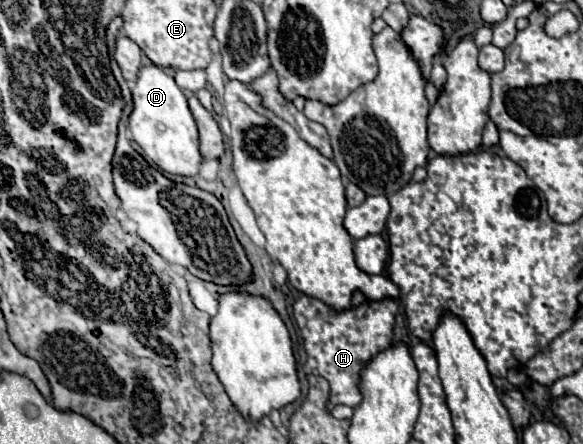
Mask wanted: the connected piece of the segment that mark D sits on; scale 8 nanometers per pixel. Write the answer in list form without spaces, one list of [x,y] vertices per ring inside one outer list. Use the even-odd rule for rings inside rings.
[[[142,66],[132,88],[134,110],[130,114],[130,132],[146,158],[164,172],[178,176],[198,176],[202,156],[198,146],[198,126],[194,122],[188,98],[176,86],[174,78],[158,66]]]

